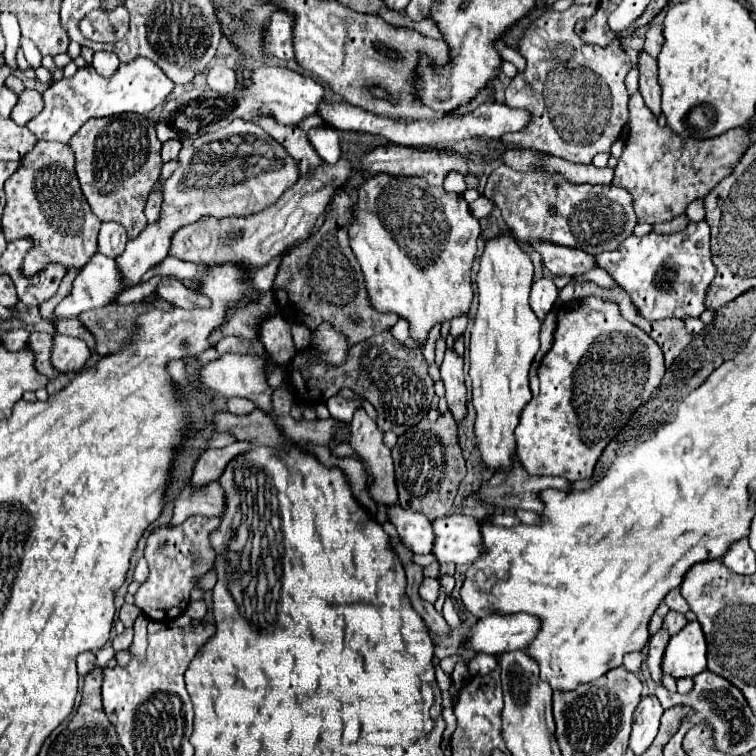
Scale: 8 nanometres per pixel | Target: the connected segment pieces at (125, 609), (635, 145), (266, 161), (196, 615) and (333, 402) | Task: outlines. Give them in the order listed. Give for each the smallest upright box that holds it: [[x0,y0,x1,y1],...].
[[119,603,139,627],[613,93,751,223],[117,119,299,285],[185,601,207,621],[327,395,361,421]]

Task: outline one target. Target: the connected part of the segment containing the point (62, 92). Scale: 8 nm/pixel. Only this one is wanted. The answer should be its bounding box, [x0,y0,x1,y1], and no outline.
[27,57,173,143]

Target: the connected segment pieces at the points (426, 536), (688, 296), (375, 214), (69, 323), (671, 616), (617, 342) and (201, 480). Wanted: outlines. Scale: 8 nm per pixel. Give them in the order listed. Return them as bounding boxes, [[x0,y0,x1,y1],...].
[[385,505,433,553],[595,221,717,321],[349,175,481,347],[55,319,95,351],[663,611,687,635],[515,297,665,481],[191,441,251,489]]

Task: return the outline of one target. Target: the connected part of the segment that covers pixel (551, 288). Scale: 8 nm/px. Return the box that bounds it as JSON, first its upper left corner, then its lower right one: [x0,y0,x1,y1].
[531,277,559,321]

